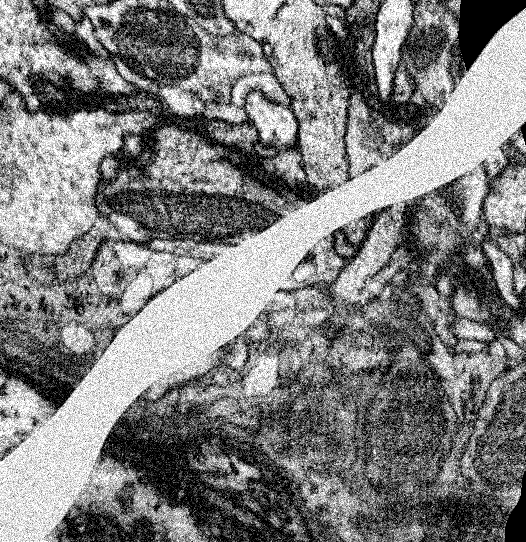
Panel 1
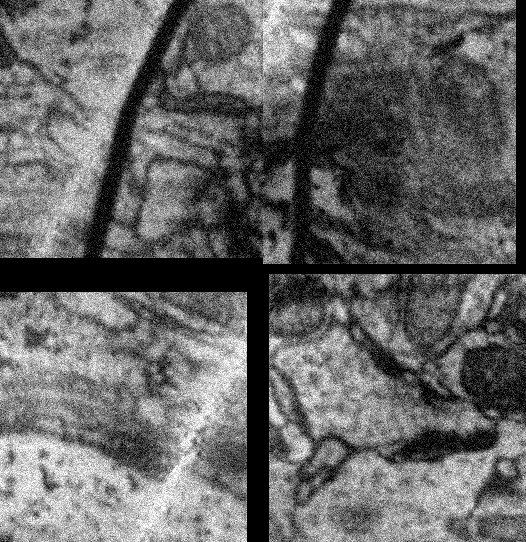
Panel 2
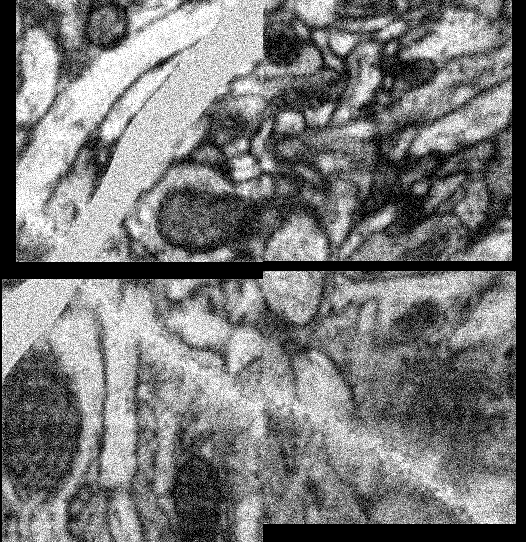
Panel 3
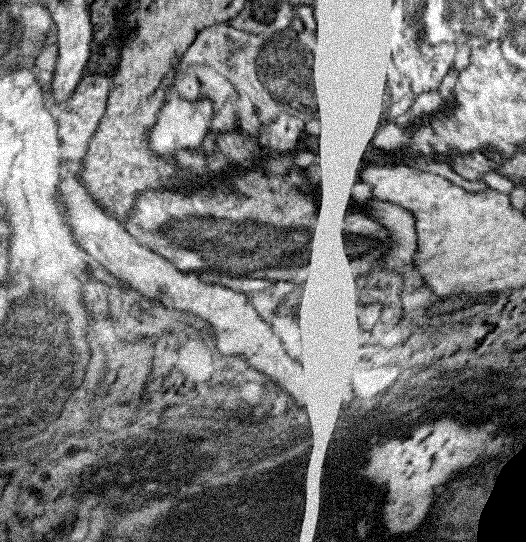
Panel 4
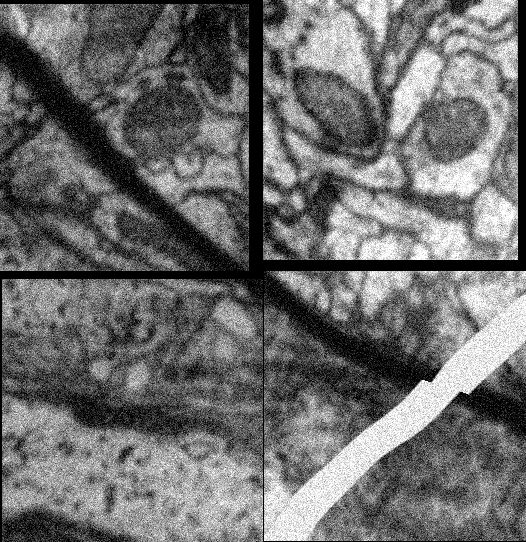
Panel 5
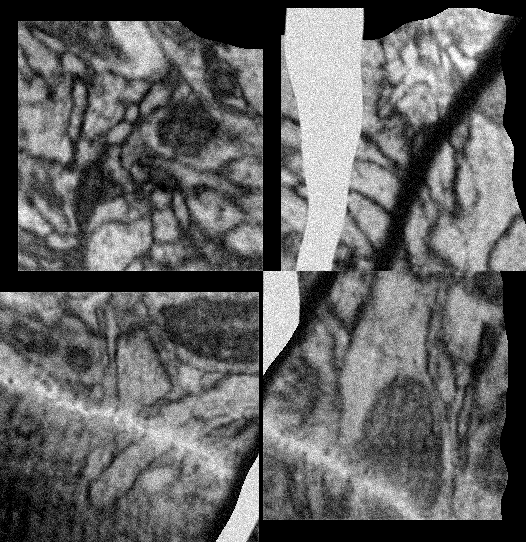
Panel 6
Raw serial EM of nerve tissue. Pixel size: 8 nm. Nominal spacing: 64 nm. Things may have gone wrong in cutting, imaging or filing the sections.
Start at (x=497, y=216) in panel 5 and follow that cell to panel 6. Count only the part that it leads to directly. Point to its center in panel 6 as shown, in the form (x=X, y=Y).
(x=516, y=254)

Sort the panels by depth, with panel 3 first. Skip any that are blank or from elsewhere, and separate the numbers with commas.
3, 6, 4, 1, 2, 5

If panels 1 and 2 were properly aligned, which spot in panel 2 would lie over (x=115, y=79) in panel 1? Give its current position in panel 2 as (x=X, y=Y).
(x=476, y=419)

